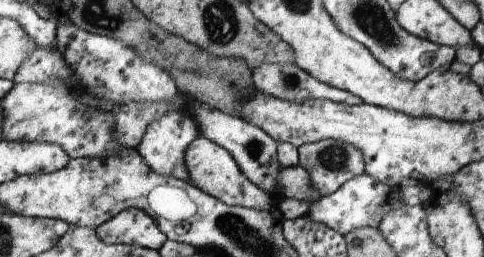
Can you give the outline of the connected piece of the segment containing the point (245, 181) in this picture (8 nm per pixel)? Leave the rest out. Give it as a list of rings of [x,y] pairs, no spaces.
[[[199,135],[194,139],[186,151],[185,161],[189,169],[190,183],[209,195],[215,196],[218,200],[222,200],[223,203],[231,206],[247,206],[266,212],[273,208],[270,204],[269,194],[243,173],[234,156],[226,148],[212,142],[205,136]]]

